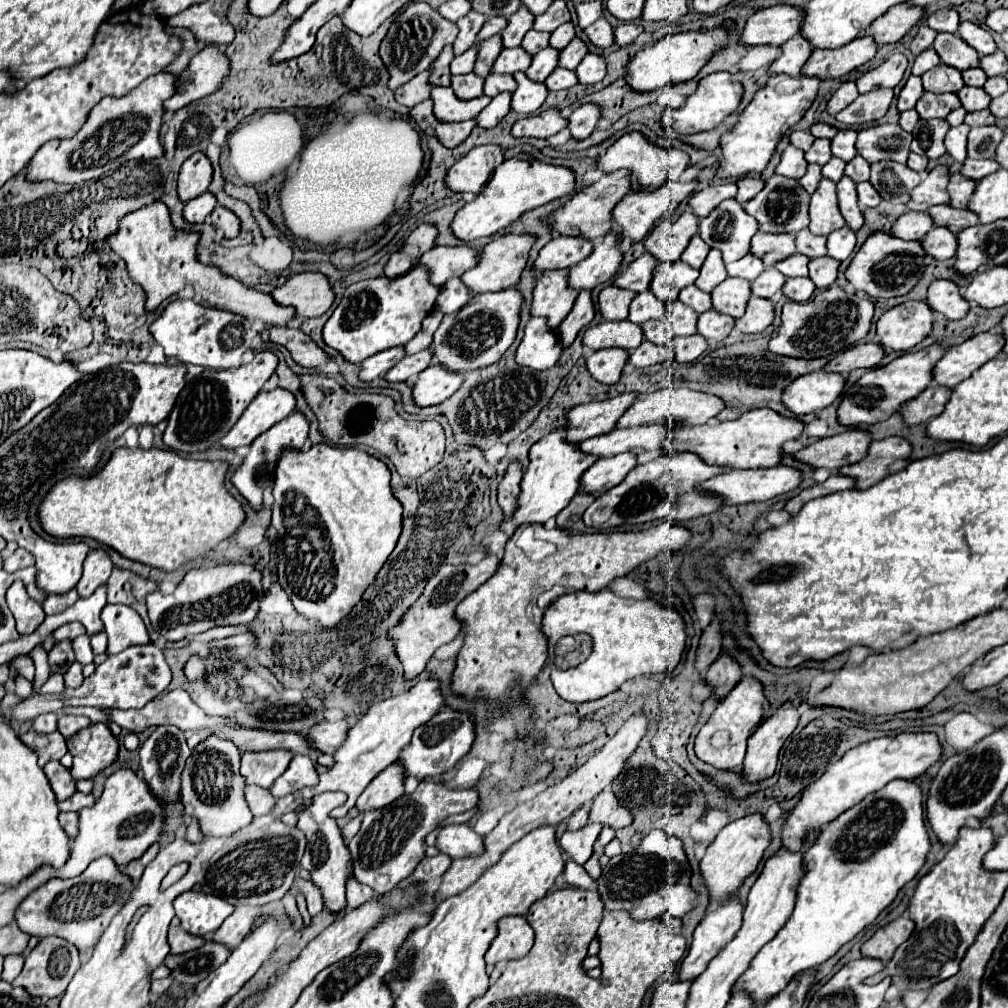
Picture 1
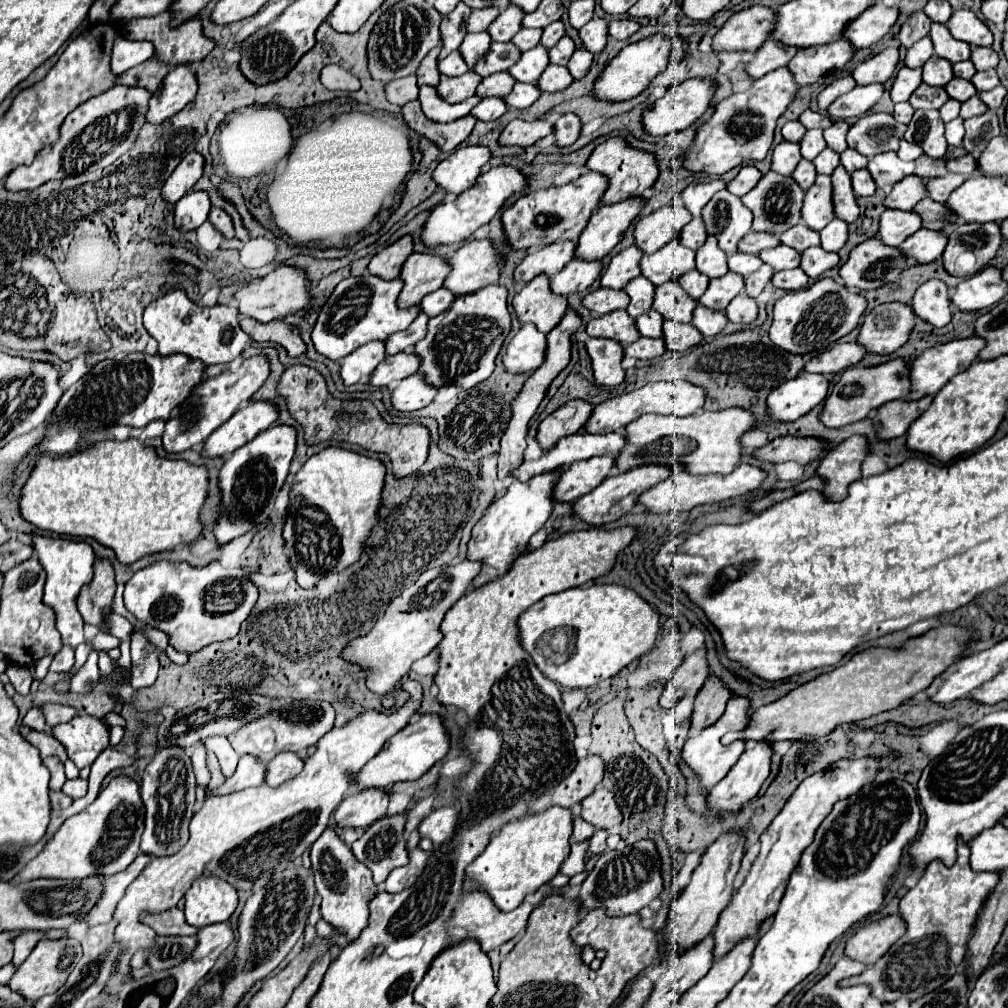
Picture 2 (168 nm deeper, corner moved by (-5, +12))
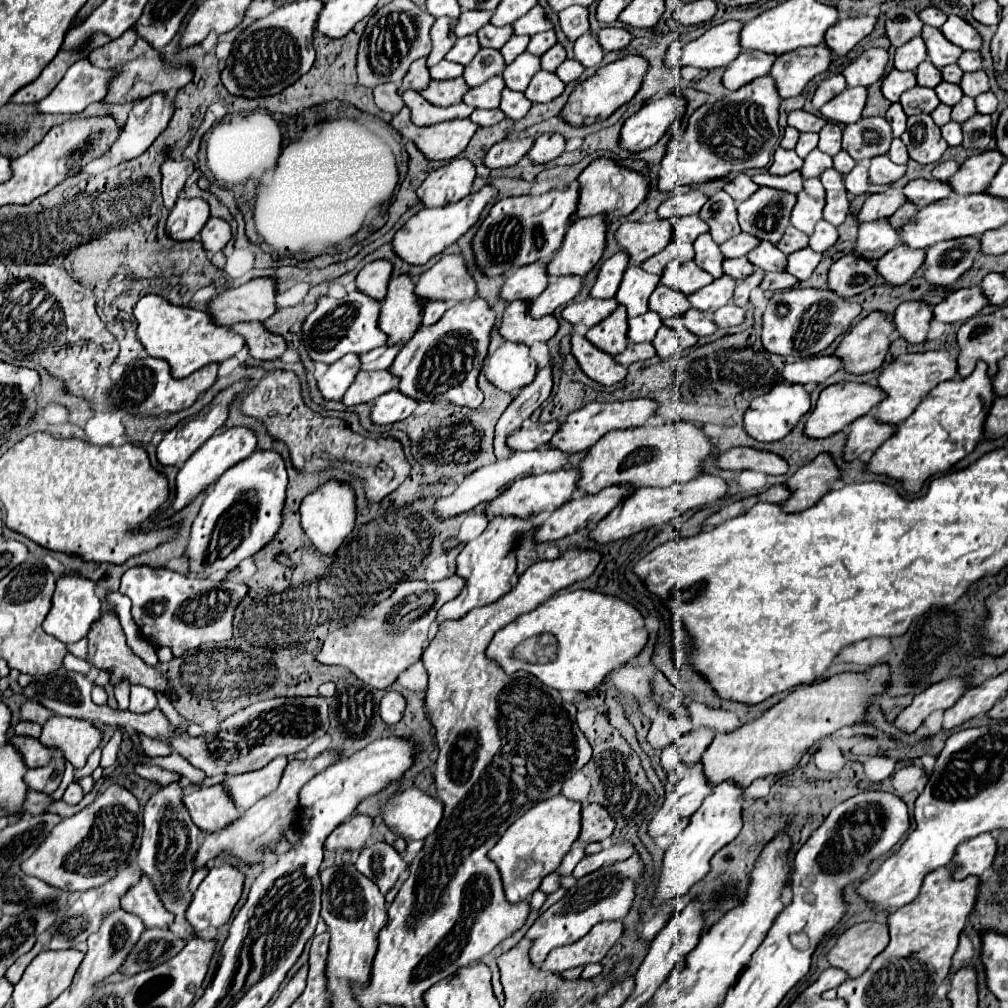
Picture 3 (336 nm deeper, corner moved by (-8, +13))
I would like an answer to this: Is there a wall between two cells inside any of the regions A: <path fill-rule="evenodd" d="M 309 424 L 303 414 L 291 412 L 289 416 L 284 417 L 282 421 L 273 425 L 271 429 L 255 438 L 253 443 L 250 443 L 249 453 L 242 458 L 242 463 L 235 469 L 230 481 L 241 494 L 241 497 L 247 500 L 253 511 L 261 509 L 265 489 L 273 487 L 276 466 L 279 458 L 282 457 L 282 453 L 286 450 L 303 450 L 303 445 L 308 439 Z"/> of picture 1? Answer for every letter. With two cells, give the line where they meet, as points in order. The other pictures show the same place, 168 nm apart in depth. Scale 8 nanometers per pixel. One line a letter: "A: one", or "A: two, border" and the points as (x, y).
A: one

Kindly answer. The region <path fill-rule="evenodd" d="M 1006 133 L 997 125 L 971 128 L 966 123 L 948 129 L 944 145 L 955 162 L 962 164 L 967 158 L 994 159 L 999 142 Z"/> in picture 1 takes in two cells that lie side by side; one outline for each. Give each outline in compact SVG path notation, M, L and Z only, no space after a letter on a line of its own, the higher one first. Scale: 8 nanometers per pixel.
M966 123L948 129L945 134L944 145L946 153L949 153L955 162L962 164L967 160L967 142L969 130L972 129Z
M997 125L974 127L969 130L967 158L994 159L999 142L1006 133Z

